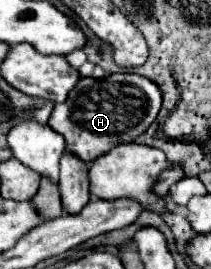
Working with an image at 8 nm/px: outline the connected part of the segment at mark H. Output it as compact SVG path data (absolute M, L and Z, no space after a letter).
M115 73L103 79L81 77L67 101L55 105L49 125L65 137L67 151L91 163L121 143L133 143L155 121L159 107L159 87L137 73Z

